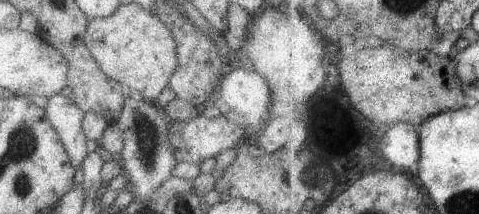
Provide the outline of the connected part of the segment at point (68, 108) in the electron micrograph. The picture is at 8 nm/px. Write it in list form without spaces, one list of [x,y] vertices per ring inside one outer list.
[[[60,93],[49,96],[44,109],[46,117],[57,131],[59,140],[67,152],[69,164],[76,169],[87,154],[85,149],[87,140],[81,128],[81,120],[85,113],[77,108],[73,100]]]

